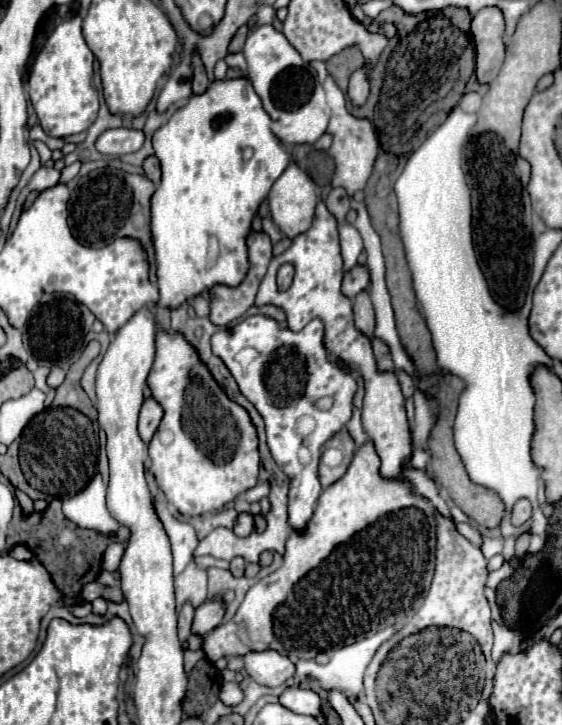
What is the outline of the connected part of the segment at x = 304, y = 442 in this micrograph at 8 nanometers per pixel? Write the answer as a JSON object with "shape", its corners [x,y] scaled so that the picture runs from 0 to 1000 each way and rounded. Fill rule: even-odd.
{"shape":[[[448,434],[434,443],[391,454],[377,462],[377,484],[399,498],[420,523],[431,545],[456,561],[466,572],[477,600],[477,617],[491,639],[520,661],[516,691],[512,691],[512,721],[520,732],[541,735],[562,691],[573,680],[566,663],[566,636],[569,617],[580,606],[601,597],[626,575],[626,550],[633,542],[633,523],[596,499],[584,498],[584,486],[573,476],[577,448],[569,440],[555,440],[537,457],[523,459],[516,454],[498,454],[498,448],[470,434]],[[431,479],[456,479],[463,484],[459,495],[448,498],[438,517],[431,517],[427,503],[416,498],[416,490]],[[587,545],[594,550],[584,570],[569,570],[555,553]],[[537,622],[544,628],[537,628]]]}

